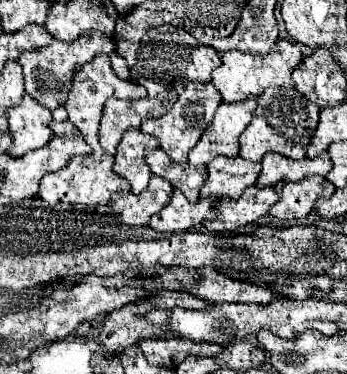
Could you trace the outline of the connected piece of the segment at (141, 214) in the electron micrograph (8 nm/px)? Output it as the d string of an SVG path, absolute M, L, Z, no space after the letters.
M153 174L151 184L141 194L114 193L111 198L113 210L121 216L121 220L129 226L145 226L153 214L157 214L171 198L171 184Z

